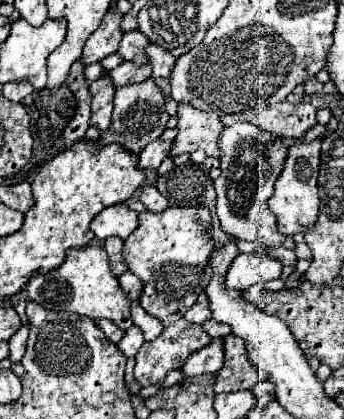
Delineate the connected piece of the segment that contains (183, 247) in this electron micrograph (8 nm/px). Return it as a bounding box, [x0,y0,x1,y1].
[124,204,214,386]

